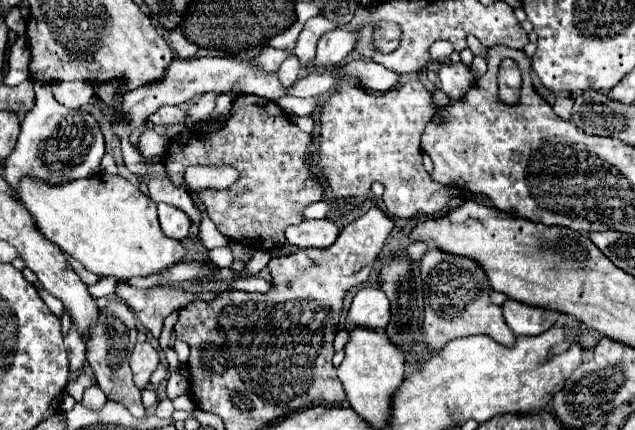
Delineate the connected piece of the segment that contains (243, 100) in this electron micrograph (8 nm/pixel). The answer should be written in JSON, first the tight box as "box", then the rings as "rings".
{"box":[164,94,324,250],"rings":[[[242,94],[234,100],[232,116],[220,130],[208,132],[208,134],[192,134],[186,146],[168,146],[168,152],[164,156],[166,170],[174,184],[184,184],[184,170],[188,166],[196,166],[196,164],[208,164],[208,166],[232,164],[240,172],[238,180],[232,186],[228,186],[224,190],[206,188],[206,190],[200,190],[198,196],[202,198],[210,220],[216,224],[216,228],[226,238],[230,238],[234,242],[250,244],[254,250],[268,250],[268,248],[286,244],[284,230],[290,224],[300,224],[302,210],[308,204],[322,200],[322,196],[324,196],[324,190],[318,186],[318,182],[306,168],[306,150],[312,144],[312,136],[302,132],[298,126],[294,126],[288,120],[288,116],[274,102],[272,102],[272,108],[268,108],[268,106],[270,106],[270,102],[260,96]]]}

